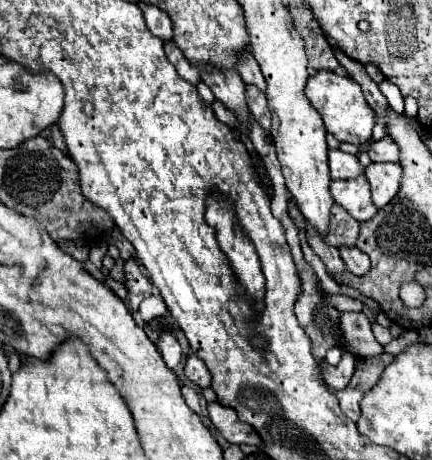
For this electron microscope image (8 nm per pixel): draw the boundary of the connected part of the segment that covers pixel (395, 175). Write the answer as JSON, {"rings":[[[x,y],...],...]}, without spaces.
{"rings":[[[373,162],[365,168],[365,178],[371,184],[371,196],[375,208],[385,206],[397,194],[401,172],[403,170],[397,162],[381,162],[381,164]]]}

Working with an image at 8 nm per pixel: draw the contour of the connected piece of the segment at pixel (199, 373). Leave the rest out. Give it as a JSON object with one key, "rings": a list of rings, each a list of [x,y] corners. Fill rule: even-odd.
{"rings":[[[187,356],[185,364],[185,376],[199,388],[209,388],[211,386],[211,374],[207,372],[204,362],[201,362],[197,356]]]}

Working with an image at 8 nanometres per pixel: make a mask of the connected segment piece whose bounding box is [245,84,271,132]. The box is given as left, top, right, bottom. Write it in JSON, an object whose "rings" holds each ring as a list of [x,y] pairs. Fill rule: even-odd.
{"rings":[[[245,84],[245,96],[249,96],[249,110],[255,116],[255,120],[265,128],[265,132],[271,130],[271,112],[267,108],[265,94],[251,84]]]}

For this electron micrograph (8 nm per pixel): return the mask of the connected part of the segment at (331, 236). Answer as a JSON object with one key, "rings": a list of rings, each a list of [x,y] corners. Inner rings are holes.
{"rings":[[[331,206],[331,218],[329,218],[329,232],[327,242],[335,248],[339,246],[355,246],[355,240],[359,236],[359,222],[355,222],[341,206]]]}

